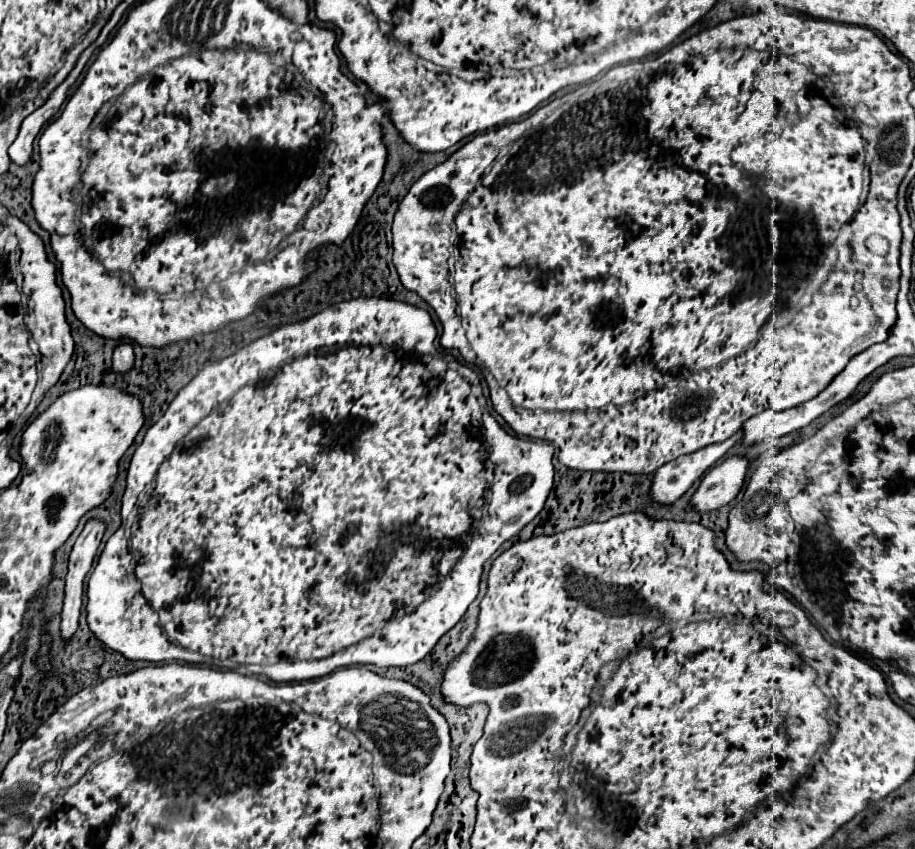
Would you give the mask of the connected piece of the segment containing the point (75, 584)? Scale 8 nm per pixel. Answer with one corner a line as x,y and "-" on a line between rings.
88,521
70,553
68,575
66,575
66,599
64,599
64,609
62,609
62,635
66,639
72,637
74,631
78,629
78,617
80,617
80,607
82,607
82,583
84,583
86,573
92,567
104,529
106,529
104,523

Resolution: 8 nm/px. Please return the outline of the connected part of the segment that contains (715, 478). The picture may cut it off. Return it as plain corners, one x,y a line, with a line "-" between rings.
728,457
720,465
712,467
700,481
690,503
698,513
716,511
732,503
744,485
744,477
750,461
744,457

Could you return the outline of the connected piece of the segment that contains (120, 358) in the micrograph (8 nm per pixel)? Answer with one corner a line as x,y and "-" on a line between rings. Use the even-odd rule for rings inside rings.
120,343
114,347
114,371
126,373
132,369
134,363
134,351
130,343

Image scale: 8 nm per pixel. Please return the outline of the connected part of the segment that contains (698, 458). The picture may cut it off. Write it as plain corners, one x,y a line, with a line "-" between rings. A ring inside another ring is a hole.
742,431
732,435
728,441
720,445
708,445
696,453
678,457
668,465
660,467
650,485
650,499
658,505
672,505
678,497
682,497
696,479
700,479
730,447
734,447
742,437

